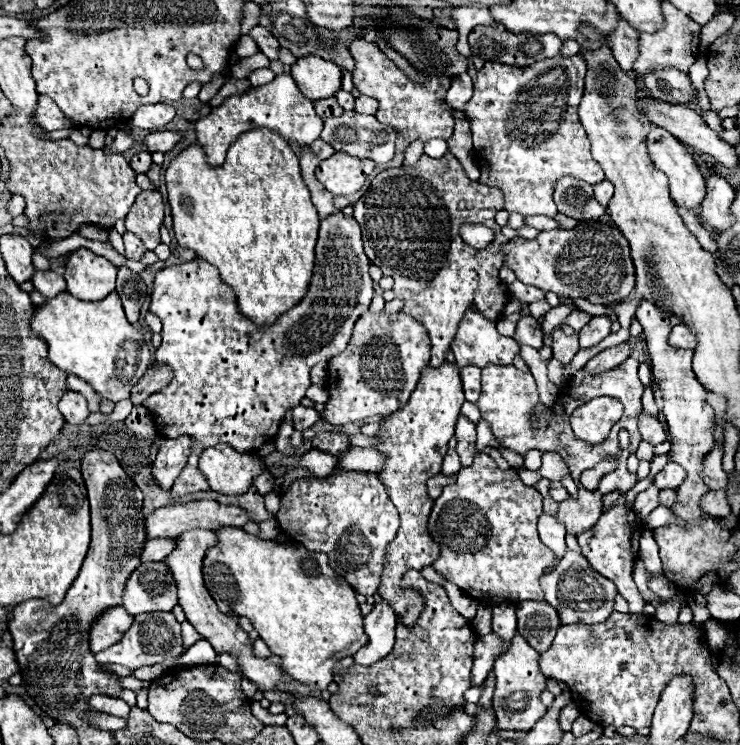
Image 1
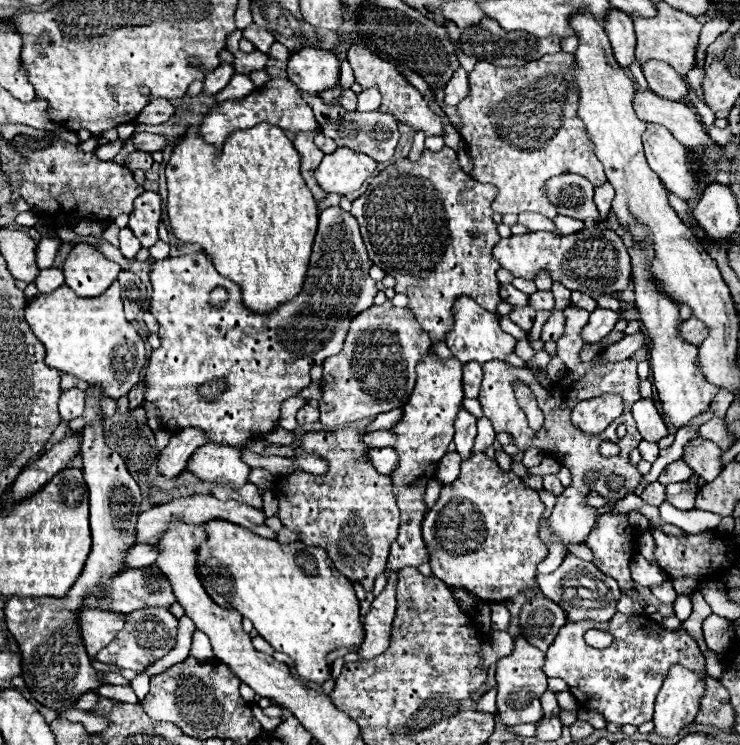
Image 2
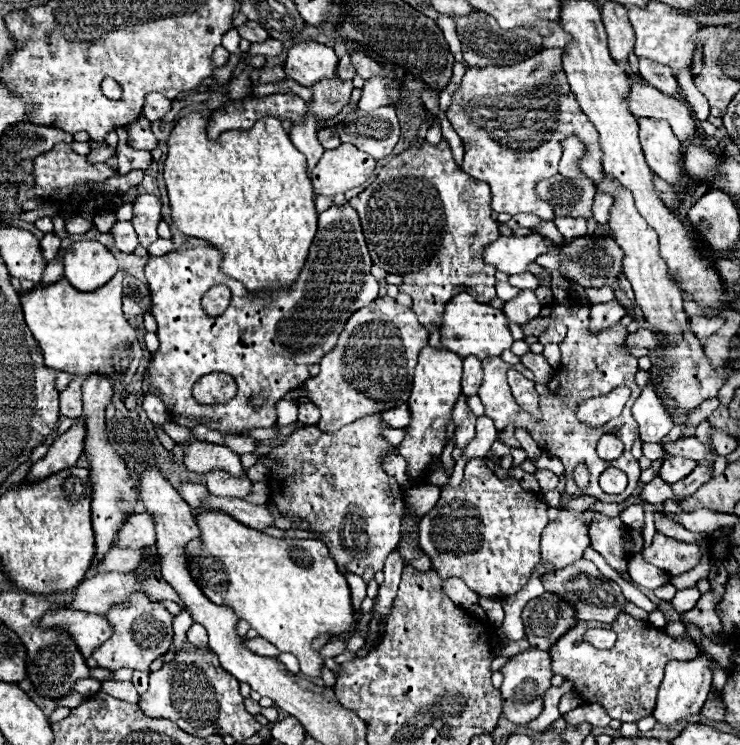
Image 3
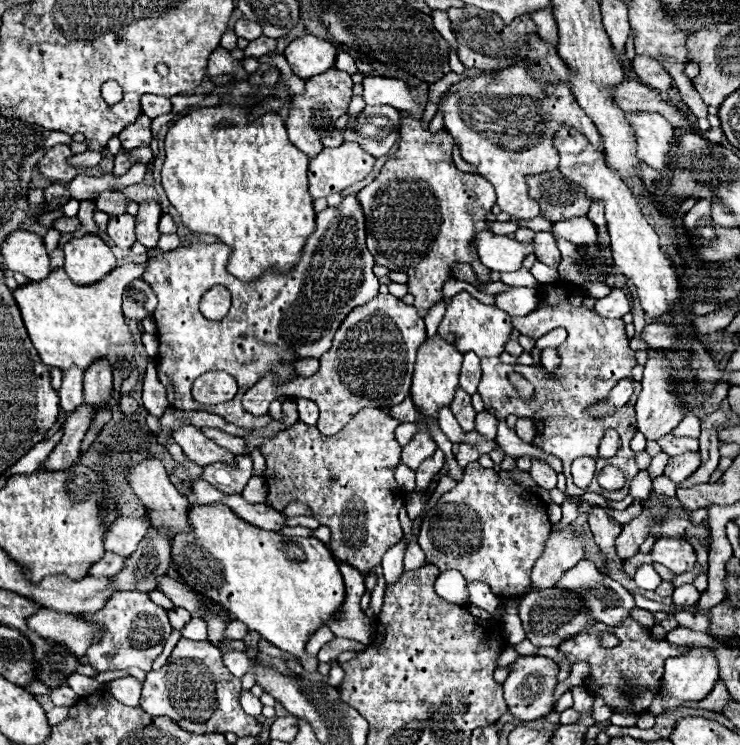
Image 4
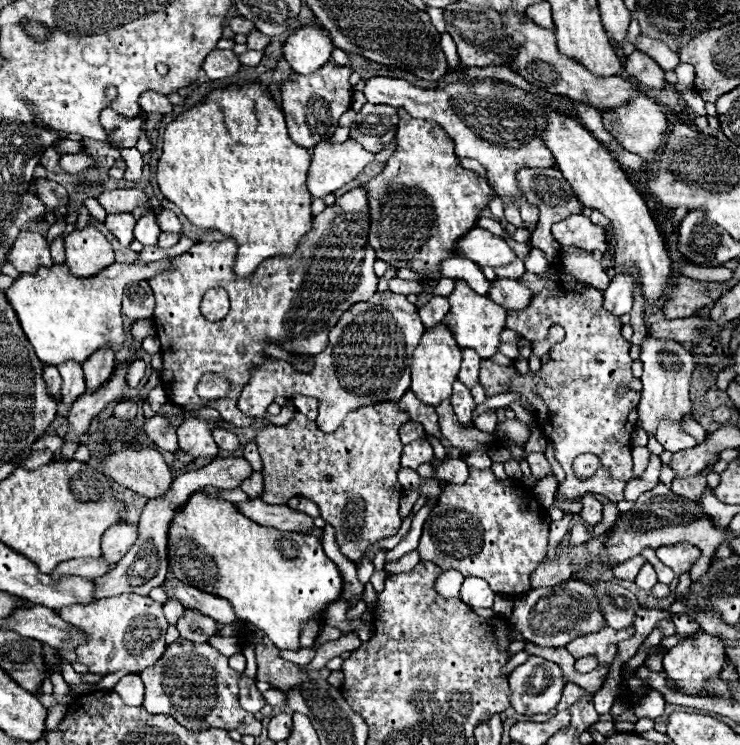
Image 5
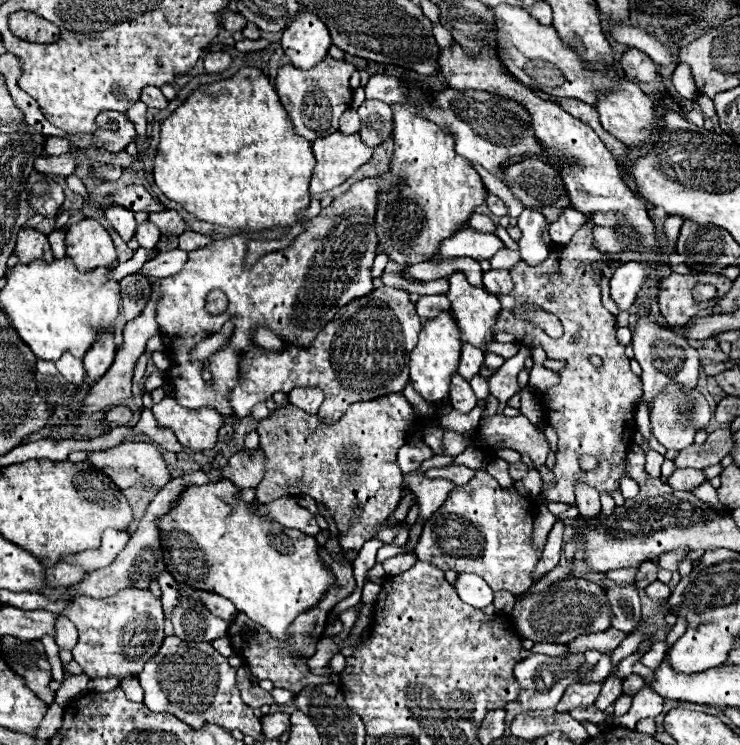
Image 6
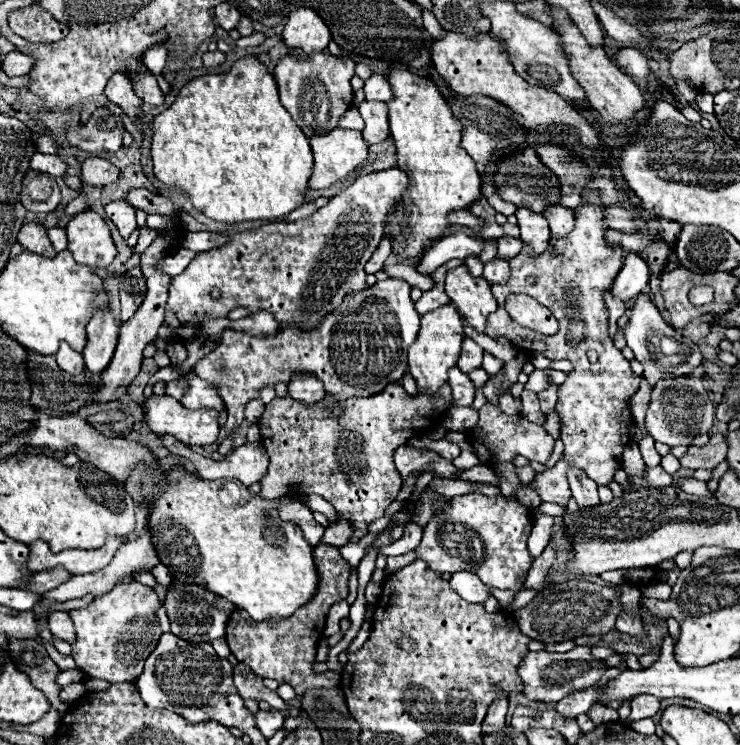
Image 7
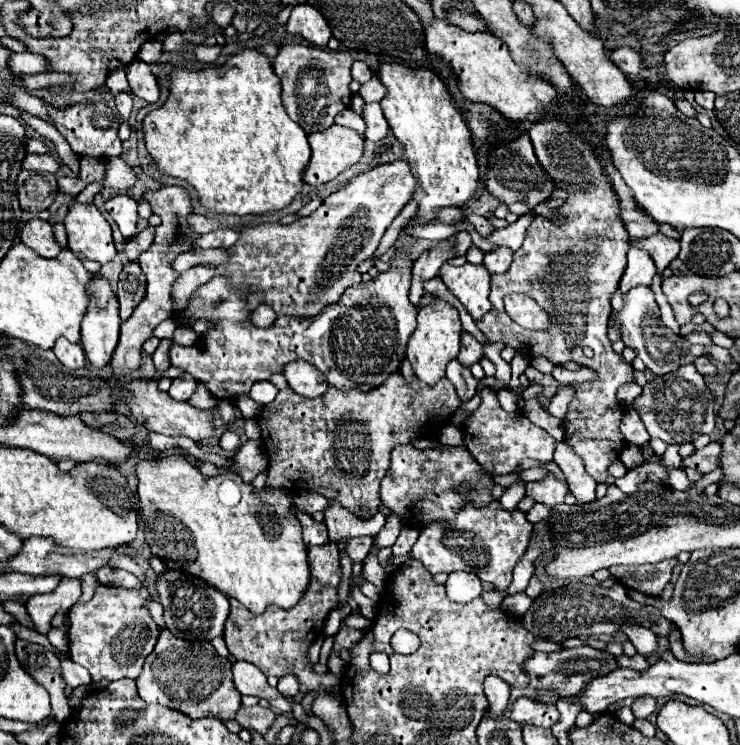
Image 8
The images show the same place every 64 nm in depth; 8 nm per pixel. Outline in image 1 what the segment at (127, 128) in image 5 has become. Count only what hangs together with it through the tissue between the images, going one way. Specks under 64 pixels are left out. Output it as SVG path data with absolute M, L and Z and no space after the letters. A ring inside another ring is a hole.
M162 130L162 132L154 132L150 136L144 138L144 146L150 152L170 152L178 142L182 142L182 132L174 132L174 130Z

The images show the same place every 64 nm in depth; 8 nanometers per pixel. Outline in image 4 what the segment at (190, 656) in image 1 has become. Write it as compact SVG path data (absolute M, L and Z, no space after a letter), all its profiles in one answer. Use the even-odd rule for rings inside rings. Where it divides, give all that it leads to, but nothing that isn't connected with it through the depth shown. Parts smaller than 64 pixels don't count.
M194 616L194 618L184 626L182 636L188 638L188 640L194 640L194 642L206 640L206 624L204 624L204 620L200 620L200 618Z

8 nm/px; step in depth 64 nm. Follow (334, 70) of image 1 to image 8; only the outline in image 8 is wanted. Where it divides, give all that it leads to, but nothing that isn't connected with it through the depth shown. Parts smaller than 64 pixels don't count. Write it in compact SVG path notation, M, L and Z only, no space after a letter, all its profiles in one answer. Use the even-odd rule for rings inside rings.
M300 4L292 10L288 22L286 22L286 32L290 40L298 40L304 44L304 40L308 40L308 46L314 48L322 48L328 44L328 40L332 38L332 32L324 20L324 16L306 4Z

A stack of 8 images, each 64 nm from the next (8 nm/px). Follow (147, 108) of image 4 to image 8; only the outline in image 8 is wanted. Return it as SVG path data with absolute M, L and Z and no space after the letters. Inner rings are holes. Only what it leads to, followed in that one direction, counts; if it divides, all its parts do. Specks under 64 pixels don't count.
M134 60L128 68L126 68L126 74L128 74L128 82L130 82L130 88L132 88L132 94L154 104L158 102L160 98L160 86L154 78L154 74L150 72L150 66L144 64L142 60Z

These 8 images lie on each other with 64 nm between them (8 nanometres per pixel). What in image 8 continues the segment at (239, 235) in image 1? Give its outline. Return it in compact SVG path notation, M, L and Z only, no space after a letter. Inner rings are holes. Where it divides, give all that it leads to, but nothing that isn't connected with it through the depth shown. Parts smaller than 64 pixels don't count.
M242 50L230 56L220 68L200 72L174 68L170 82L166 104L144 118L146 148L158 170L164 176L194 186L200 204L216 216L272 214L290 206L302 190L302 174L310 162L310 146L306 132L288 118L282 106L280 78L274 74L270 60L258 50Z

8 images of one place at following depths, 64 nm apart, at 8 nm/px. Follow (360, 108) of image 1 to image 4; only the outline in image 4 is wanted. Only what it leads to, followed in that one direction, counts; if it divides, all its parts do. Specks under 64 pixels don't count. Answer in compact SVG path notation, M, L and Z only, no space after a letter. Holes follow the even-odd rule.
M366 76L364 82L364 102L366 106L380 106L388 104L398 110L408 110L412 116L422 116L424 114L424 102L416 100L408 86L402 80L396 78L384 78L384 76Z

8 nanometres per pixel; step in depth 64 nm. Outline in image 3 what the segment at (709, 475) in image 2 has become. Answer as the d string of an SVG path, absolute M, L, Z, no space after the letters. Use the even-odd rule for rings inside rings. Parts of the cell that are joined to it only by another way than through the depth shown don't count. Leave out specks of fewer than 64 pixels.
M686 438L686 440L678 440L678 442L670 442L670 444L664 444L664 448L672 454L672 456L686 456L694 462L708 462L714 458L712 454L712 448L698 442L698 438Z

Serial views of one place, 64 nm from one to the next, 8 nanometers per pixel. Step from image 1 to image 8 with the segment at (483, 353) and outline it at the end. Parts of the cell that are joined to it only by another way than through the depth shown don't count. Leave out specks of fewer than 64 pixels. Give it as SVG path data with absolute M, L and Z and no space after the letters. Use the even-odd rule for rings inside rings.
M468 262L464 266L444 264L440 272L446 288L464 304L474 320L482 320L484 314L492 310L492 304L488 300L490 276L484 266L474 266Z

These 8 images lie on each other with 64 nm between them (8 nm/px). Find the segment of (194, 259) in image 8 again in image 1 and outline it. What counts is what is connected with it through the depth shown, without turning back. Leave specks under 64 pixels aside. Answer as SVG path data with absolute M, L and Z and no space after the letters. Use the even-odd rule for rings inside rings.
M62 292L48 300L46 306L36 308L32 330L48 342L48 360L52 364L86 380L110 402L130 398L132 386L142 380L152 364L152 354L144 342L144 334L126 320L116 292L108 294L100 302L76 300L74 296L68 296L68 292Z

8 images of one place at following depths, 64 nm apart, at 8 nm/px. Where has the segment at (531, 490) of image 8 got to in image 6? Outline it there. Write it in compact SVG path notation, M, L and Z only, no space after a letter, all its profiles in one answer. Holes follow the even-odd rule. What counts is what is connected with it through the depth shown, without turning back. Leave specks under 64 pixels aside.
M588 222L584 228L580 228L570 244L552 248L548 258L536 268L518 262L518 266L512 270L514 292L500 296L502 318L494 326L494 332L512 332L516 342L522 346L542 346L550 360L564 360L568 364L562 371L556 372L561 379L559 385L544 392L544 396L538 392L538 400L546 404L546 424L550 424L558 434L558 456L552 470L556 476L556 486L546 492L546 498L550 502L566 504L574 504L576 484L588 484L610 496L620 488L620 478L626 476L628 466L626 452L636 432L636 426L628 424L634 424L634 406L638 396L642 396L642 382L630 372L630 360L624 352L626 346L616 340L616 316L602 306L594 272L602 272L602 268L614 264L606 262L604 254L592 248L592 226L594 224ZM516 298L524 304L532 304L534 308L558 316L564 326L564 336L552 340L542 328L530 324L528 320L516 318ZM590 356L600 356L602 366L592 366ZM582 454L598 458L598 466L590 474L580 472L578 458Z

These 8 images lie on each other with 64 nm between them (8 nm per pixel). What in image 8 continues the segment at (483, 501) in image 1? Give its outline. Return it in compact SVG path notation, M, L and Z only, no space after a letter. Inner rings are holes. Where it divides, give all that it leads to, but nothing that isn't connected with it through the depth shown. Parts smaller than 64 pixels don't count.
M492 500L484 506L472 506L466 502L454 522L432 522L422 528L418 542L412 548L412 558L420 560L430 574L438 572L474 572L480 580L490 582L496 590L506 590L512 584L512 570L526 554L526 546L532 534L532 524L520 508L502 510L500 500Z

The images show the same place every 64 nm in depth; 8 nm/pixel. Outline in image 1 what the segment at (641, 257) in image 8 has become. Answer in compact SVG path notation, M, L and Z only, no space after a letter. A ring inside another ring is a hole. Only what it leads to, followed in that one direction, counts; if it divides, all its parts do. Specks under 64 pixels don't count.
M594 316L586 326L584 330L580 332L580 348L592 348L596 344L600 344L608 334L610 334L610 326L612 322L604 316Z

